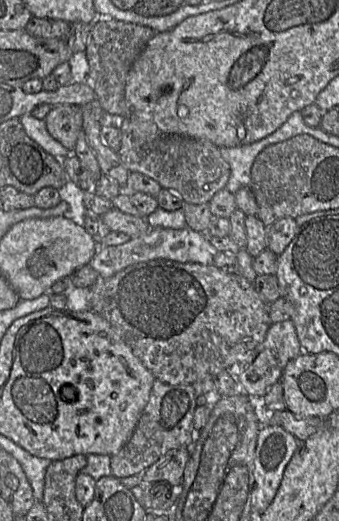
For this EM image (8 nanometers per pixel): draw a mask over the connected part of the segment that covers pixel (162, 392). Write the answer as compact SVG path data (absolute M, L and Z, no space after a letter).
M154 381L148 403L127 443L110 456L111 475L124 478L139 474L169 450L191 447L195 439L192 426L197 400L192 384L172 385Z

